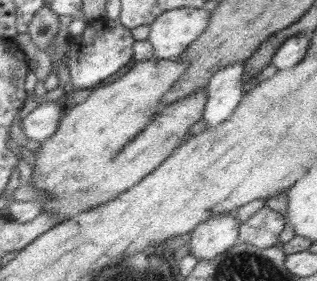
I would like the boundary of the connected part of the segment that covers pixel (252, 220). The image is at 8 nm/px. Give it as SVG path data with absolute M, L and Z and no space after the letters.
M262 207L238 225L237 243L247 243L259 248L275 246L285 222L278 211Z

